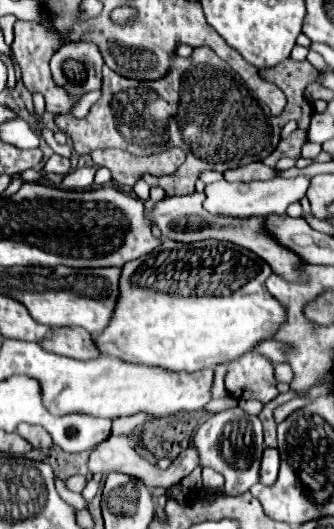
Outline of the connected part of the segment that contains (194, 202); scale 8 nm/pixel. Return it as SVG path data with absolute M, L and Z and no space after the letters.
M202 193L166 197L154 205L150 223L156 225L162 231L162 235L172 241L192 243L192 241L202 241L202 239L214 237L214 239L236 243L240 247L254 251L258 257L262 257L272 267L272 271L280 271L280 275L284 275L286 279L304 279L304 277L296 275L296 265L300 265L300 259L296 259L296 255L288 255L288 251L284 251L284 247L276 247L276 243L272 243L272 239L264 239L264 235L260 235L260 225L258 225L260 217L258 219L232 219L232 217L208 215L202 207L202 199L204 199Z

